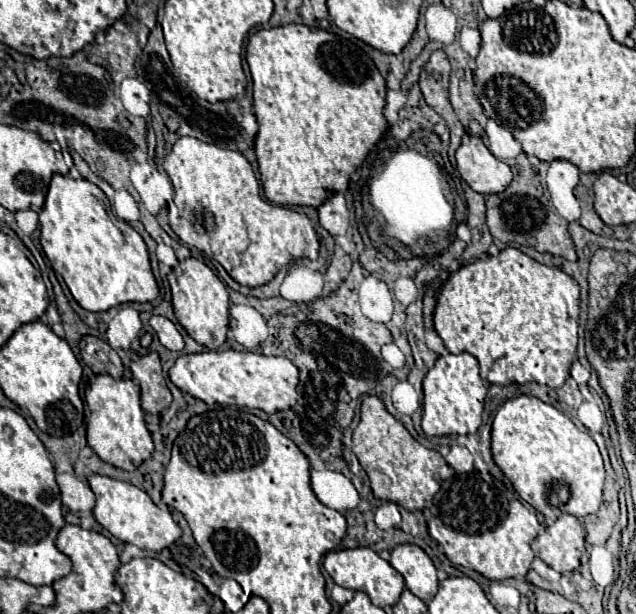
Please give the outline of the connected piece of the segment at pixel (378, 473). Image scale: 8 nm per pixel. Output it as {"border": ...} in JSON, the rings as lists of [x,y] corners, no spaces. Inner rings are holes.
{"border":[[[366,395],[360,407],[360,423],[352,435],[352,451],[360,465],[368,473],[374,497],[382,501],[392,501],[406,511],[418,511],[432,505],[432,497],[438,493],[440,483],[450,479],[454,471],[448,467],[444,457],[420,445],[406,427],[396,421],[378,397]]]}

